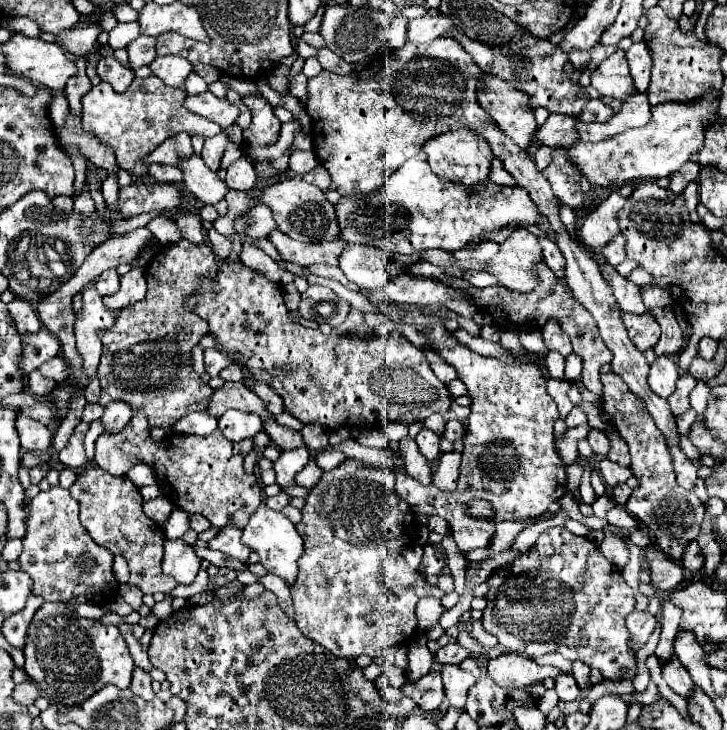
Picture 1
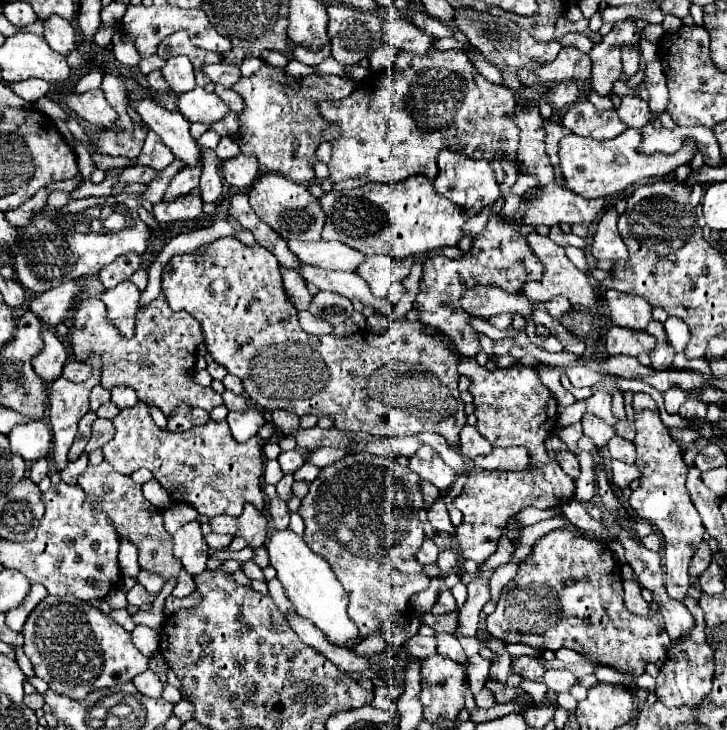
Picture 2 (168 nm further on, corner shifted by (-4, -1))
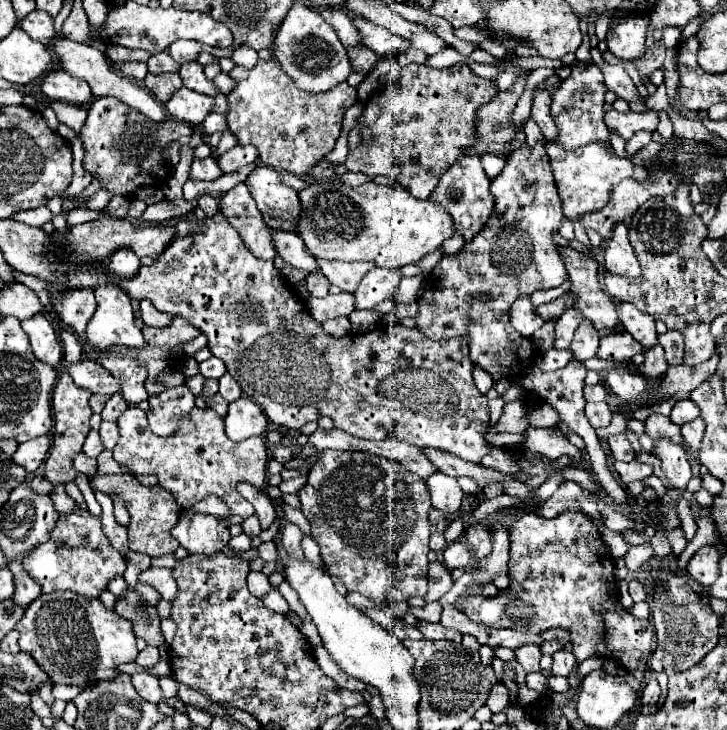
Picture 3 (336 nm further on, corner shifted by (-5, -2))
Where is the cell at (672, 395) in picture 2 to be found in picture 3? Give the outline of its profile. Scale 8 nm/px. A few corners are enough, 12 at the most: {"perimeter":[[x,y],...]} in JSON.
{"perimeter":[[690,399],[674,405],[670,421],[682,427],[700,415]]}

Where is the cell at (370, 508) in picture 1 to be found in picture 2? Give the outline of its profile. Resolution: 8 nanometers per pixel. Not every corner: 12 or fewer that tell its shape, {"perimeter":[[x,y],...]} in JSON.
{"perimeter":[[349,452],[301,500],[357,640],[429,586],[419,476]]}

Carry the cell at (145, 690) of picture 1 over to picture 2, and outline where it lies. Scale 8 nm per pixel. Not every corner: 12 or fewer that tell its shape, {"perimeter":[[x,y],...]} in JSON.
{"perimeter":[[145,670],[133,680],[149,698],[161,698],[163,686],[155,672]]}

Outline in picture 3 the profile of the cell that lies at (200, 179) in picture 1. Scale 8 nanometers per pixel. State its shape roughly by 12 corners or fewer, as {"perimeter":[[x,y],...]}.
{"perimeter":[[56,37],[44,47],[94,97],[112,95],[152,121],[166,113],[142,85],[116,73],[96,47]]}

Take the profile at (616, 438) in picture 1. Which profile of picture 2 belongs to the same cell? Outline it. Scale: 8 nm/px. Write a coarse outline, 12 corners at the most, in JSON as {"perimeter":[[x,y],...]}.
{"perimeter":[[613,436],[609,456],[625,464],[635,462],[633,442]]}

